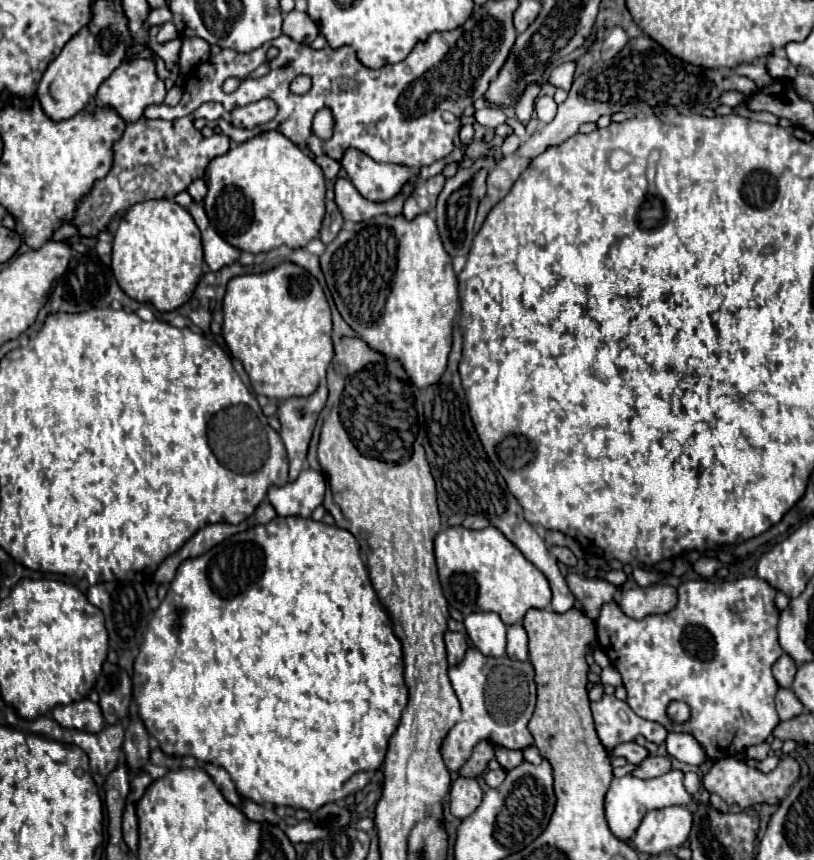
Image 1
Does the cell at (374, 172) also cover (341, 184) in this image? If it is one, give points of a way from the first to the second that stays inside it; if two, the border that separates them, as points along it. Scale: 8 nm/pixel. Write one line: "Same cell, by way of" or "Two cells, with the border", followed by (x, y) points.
Two cells, with the border (349, 179), (362, 197), (374, 203), (390, 201), (390, 199), (400, 195), (407, 184), (414, 185)

